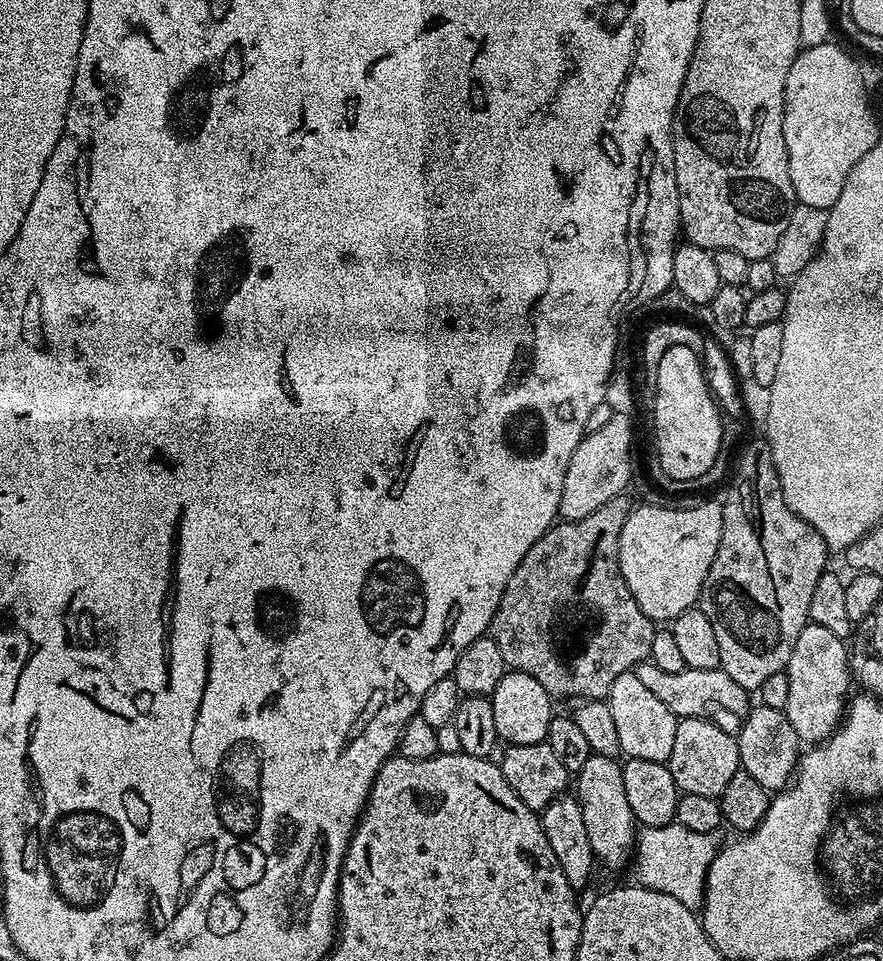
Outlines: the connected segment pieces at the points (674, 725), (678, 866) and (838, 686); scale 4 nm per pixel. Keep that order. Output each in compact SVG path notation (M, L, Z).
M635 671L614 678L606 703L618 730L620 751L627 759L646 758L646 762L663 764L670 758L670 750L674 750L674 734L678 734L678 717L636 677Z
M675 822L653 828L641 827L634 845L636 876L640 879L637 881L645 888L670 894L670 898L678 898L682 906L699 909L704 902L708 871L718 851L716 838L711 832L698 834Z
M808 623L794 642L794 654L786 669L790 678L790 695L783 713L805 745L823 742L840 727L850 700L850 648L841 637L830 634L823 626Z

